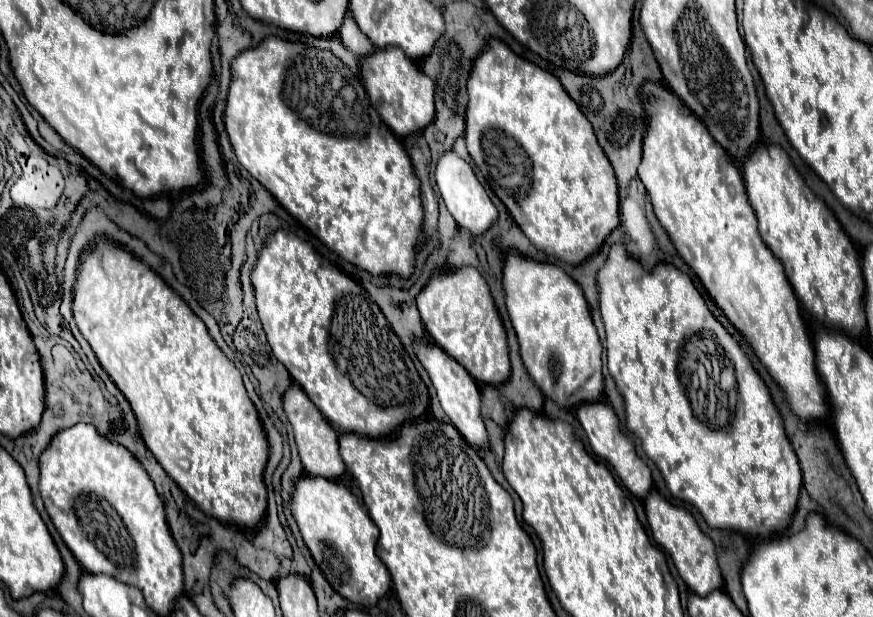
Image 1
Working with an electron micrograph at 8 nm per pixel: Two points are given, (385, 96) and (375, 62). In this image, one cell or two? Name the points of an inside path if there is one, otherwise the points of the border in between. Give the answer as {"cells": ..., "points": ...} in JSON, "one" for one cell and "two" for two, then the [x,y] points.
{"cells":"one","points":[[382,79]]}

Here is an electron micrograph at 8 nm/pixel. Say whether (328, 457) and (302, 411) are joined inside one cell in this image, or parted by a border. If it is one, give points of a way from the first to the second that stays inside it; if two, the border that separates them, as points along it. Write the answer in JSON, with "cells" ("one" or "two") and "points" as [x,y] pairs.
{"cells":"one","points":[[316,440]]}

